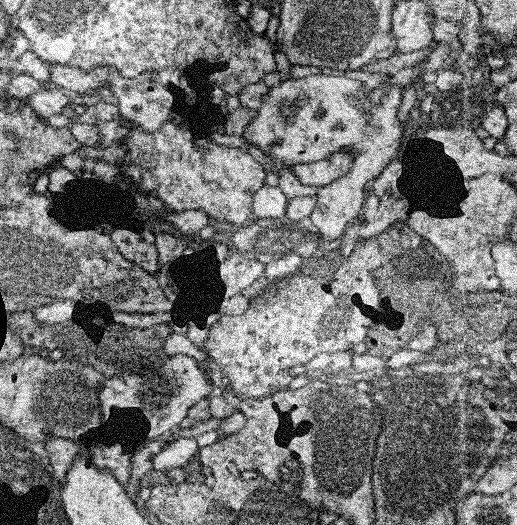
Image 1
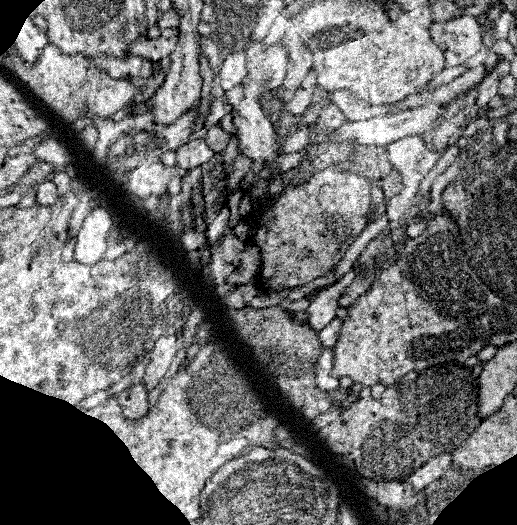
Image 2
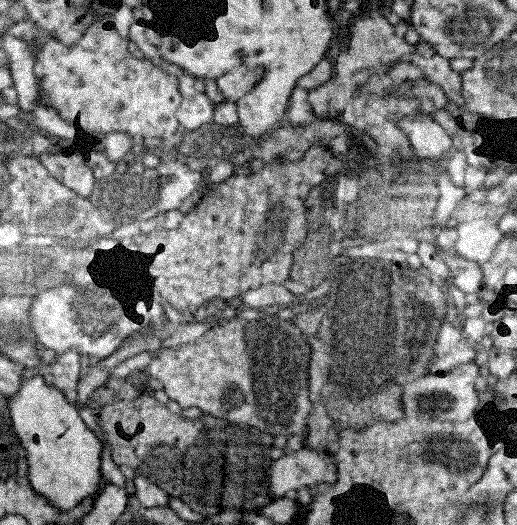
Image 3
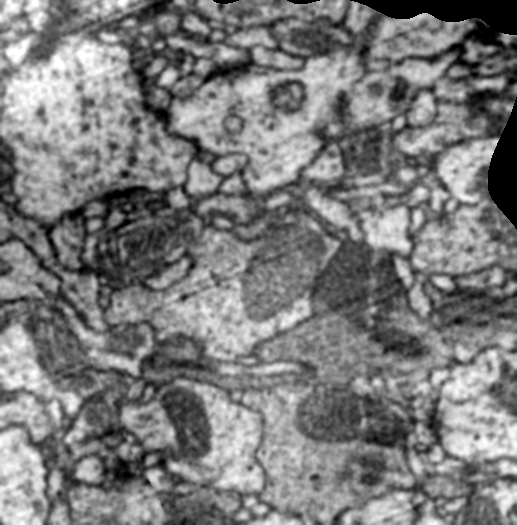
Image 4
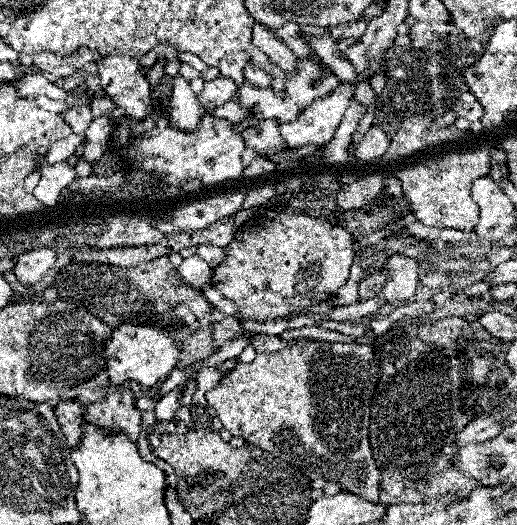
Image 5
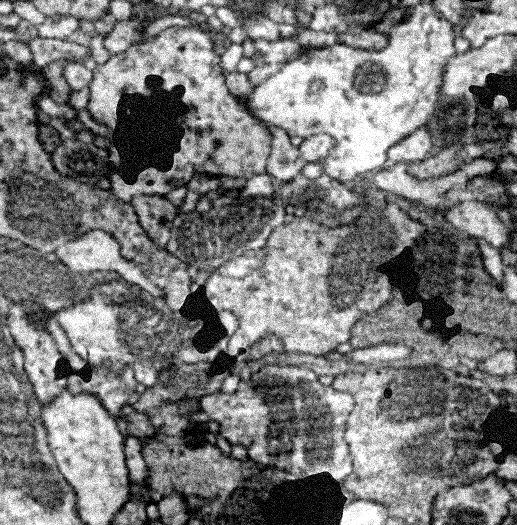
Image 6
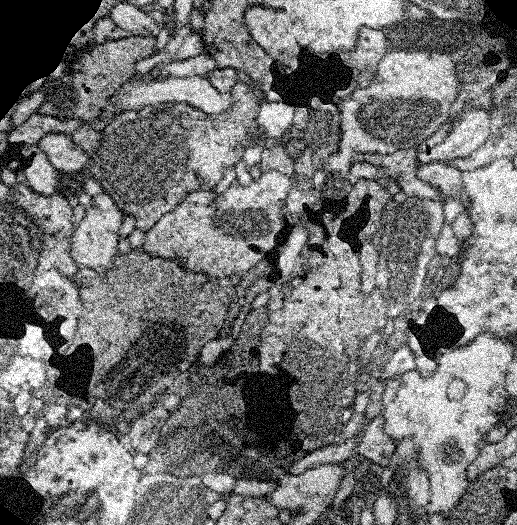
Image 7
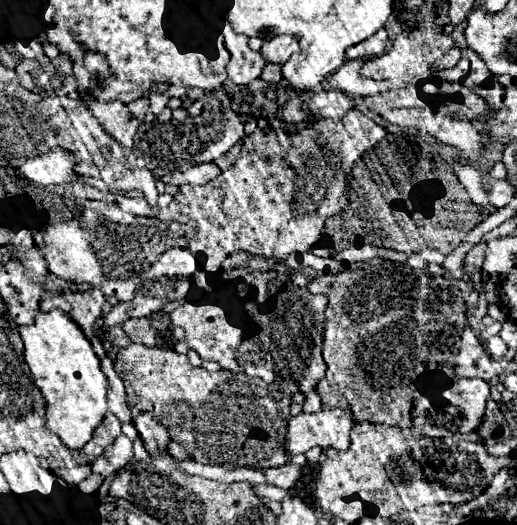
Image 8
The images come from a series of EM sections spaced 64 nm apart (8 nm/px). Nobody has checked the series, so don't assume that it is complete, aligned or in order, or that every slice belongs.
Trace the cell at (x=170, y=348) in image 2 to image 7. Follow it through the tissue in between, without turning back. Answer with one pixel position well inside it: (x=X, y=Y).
(x=467, y=134)

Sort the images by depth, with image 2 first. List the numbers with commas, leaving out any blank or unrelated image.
2, 5, 1, 3, 8, 6, 4, 7

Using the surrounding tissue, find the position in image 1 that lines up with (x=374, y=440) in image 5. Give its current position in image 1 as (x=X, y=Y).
(x=377, y=486)

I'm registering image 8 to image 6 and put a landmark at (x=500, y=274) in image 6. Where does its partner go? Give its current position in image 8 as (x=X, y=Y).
(x=466, y=168)

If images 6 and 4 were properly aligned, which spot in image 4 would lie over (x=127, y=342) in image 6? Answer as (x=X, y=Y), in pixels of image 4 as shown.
(x=53, y=379)

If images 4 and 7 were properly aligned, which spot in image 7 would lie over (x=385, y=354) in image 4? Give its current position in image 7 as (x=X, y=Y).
(x=185, y=423)

